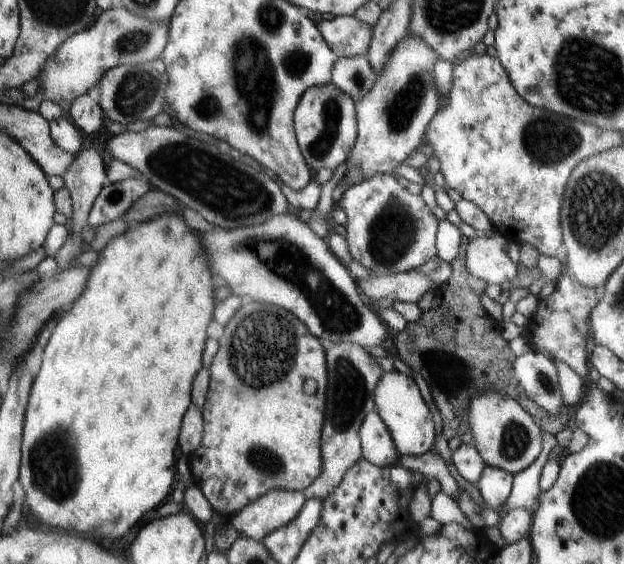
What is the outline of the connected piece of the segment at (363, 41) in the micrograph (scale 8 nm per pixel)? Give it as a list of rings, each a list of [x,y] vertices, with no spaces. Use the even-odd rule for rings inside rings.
[[[337,16],[331,21],[322,20],[320,23],[316,23],[317,29],[321,33],[325,42],[329,45],[329,48],[339,58],[341,57],[356,57],[365,56],[371,45],[371,37],[373,37],[373,28],[363,21],[359,21],[354,16]]]

